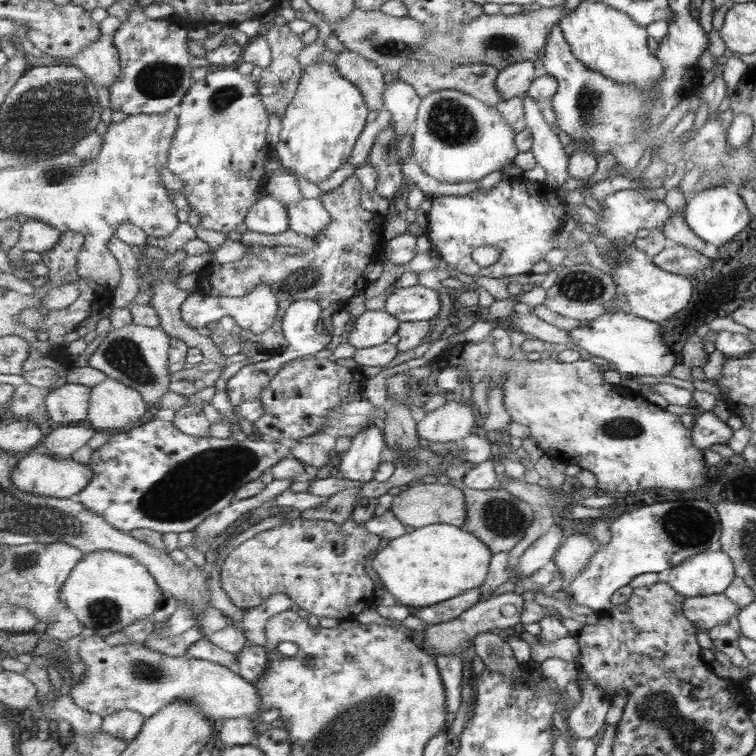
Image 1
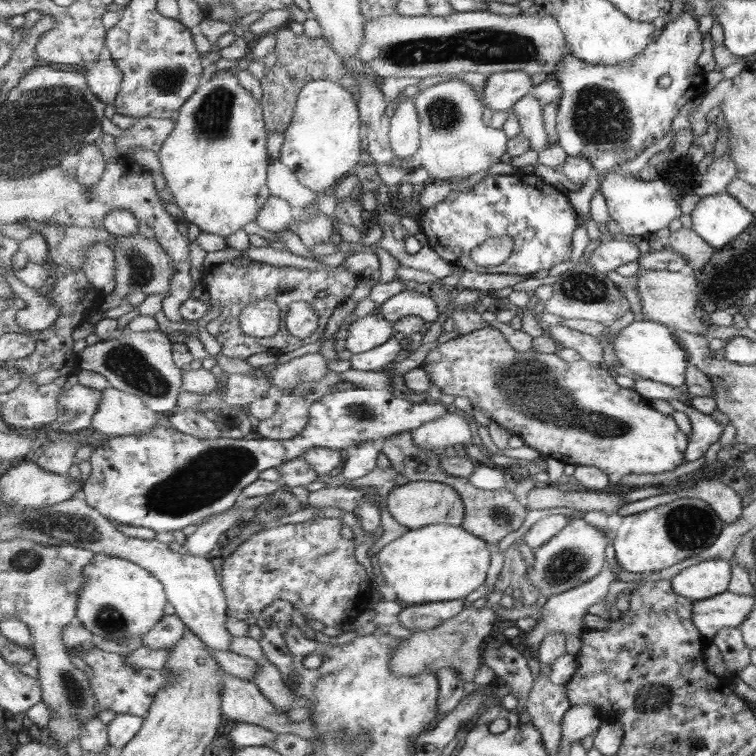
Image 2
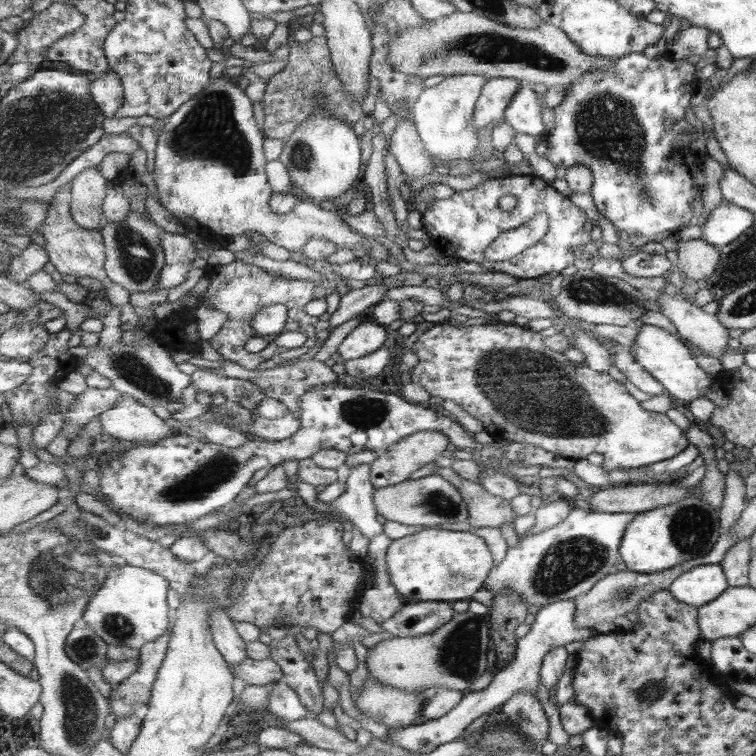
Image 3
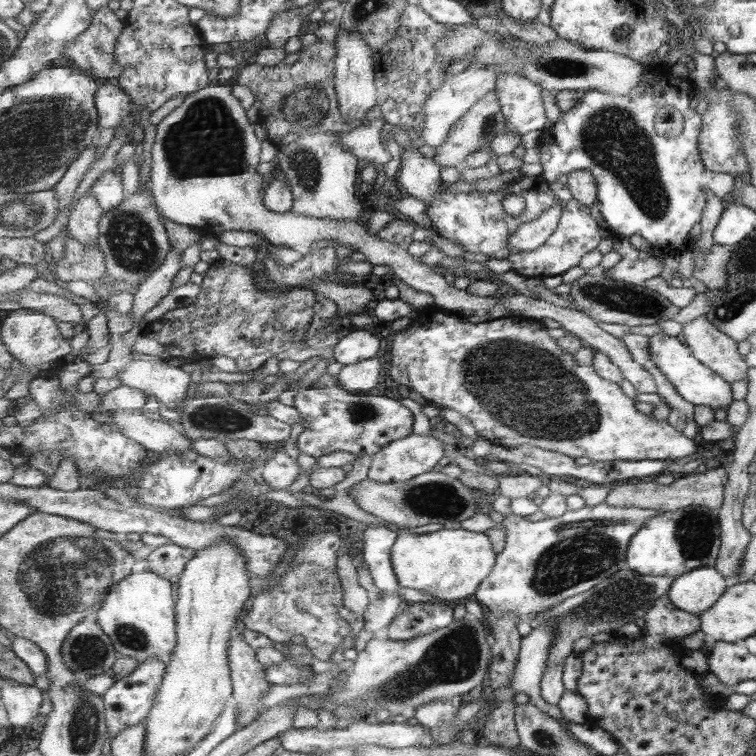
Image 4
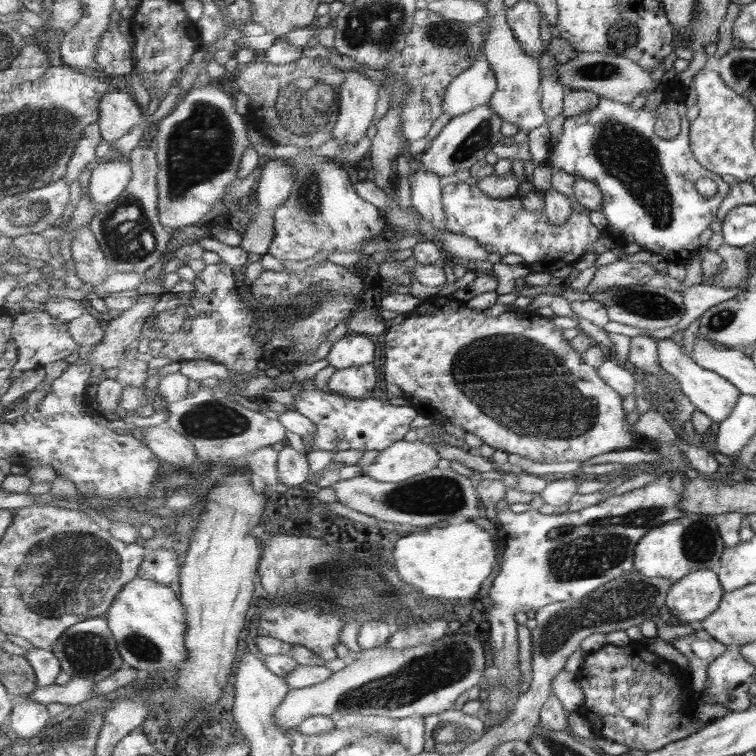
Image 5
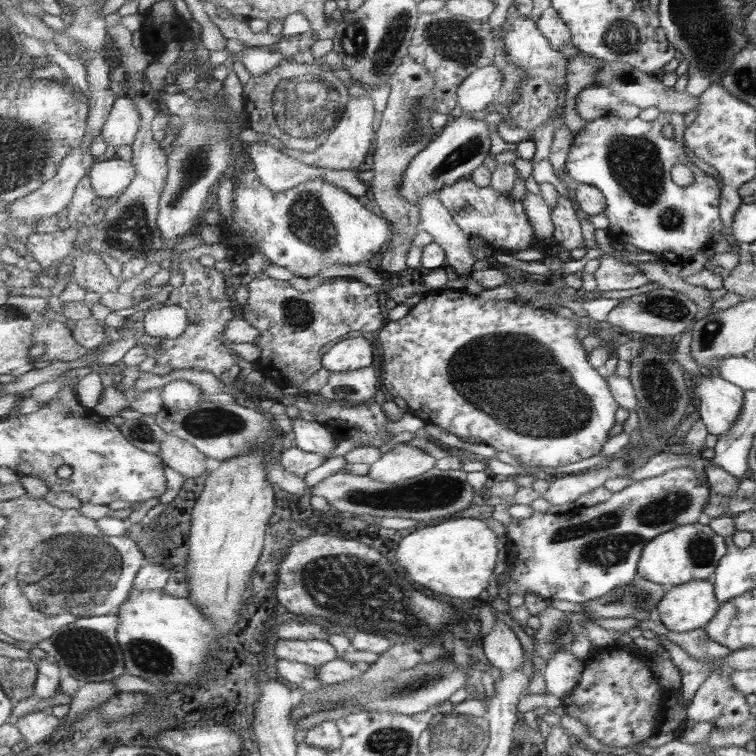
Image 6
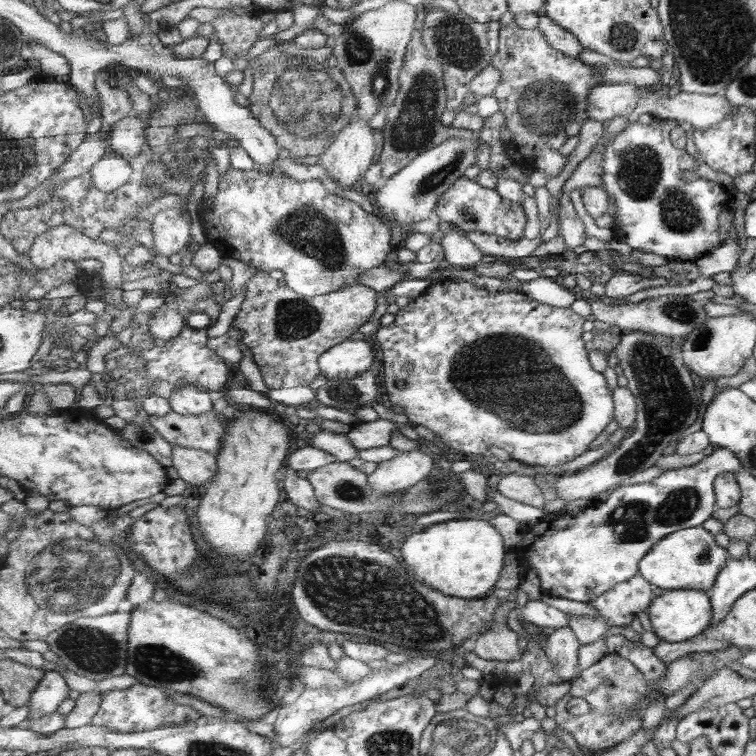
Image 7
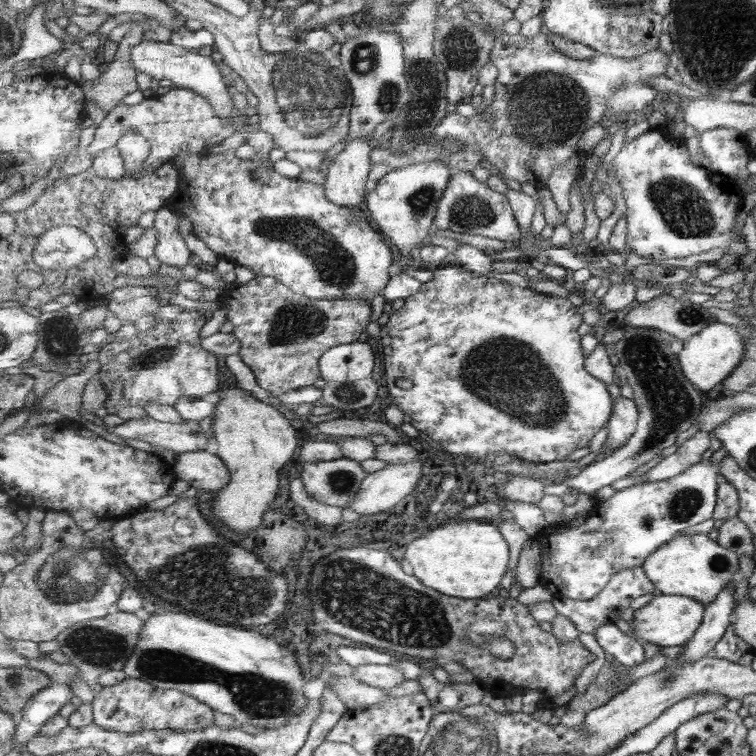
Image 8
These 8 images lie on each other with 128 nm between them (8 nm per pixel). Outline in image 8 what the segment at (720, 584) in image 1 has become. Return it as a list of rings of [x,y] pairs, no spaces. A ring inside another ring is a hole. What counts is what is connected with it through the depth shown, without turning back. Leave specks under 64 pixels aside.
[[[656,593],[644,607],[634,612],[631,628],[642,642],[648,641],[659,647],[684,646],[691,641],[704,621],[706,606],[695,598]]]

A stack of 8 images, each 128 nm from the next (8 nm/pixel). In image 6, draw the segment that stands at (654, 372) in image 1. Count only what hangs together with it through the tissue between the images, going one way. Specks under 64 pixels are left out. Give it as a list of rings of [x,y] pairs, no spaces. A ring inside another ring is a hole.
[[[712,373],[695,377],[692,394],[699,398],[699,413],[707,430],[717,437],[733,428],[745,408],[745,393],[740,386]]]

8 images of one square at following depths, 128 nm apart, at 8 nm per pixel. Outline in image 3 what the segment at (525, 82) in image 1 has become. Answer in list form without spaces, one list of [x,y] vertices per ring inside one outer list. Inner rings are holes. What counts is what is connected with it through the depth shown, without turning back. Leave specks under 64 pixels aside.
[[[515,78],[488,79],[473,116],[475,129],[503,121],[513,98],[525,84],[524,81]]]

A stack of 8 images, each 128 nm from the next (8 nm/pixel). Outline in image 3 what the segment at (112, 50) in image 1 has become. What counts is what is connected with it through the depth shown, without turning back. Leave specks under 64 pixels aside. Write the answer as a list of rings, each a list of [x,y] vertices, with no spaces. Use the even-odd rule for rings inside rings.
[[[111,68],[105,75],[93,77],[92,95],[105,116],[115,117],[125,98],[121,75]]]

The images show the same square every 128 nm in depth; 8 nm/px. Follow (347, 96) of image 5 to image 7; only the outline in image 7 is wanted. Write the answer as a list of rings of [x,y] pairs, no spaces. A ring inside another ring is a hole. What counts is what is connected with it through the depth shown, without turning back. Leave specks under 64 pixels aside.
[[[354,115],[353,121],[341,130],[337,135],[335,143],[331,145],[322,155],[319,155],[318,164],[324,167],[331,178],[338,184],[345,187],[352,187],[361,176],[371,168],[375,158],[375,129],[371,128],[369,121],[359,115]]]

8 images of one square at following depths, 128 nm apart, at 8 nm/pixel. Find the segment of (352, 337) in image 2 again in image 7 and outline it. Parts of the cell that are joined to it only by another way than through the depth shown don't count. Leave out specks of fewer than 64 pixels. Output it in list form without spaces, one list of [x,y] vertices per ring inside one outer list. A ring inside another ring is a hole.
[[[354,337],[339,345],[333,345],[321,355],[322,374],[328,379],[350,379],[369,370],[375,362],[375,352],[371,344],[362,337]]]

